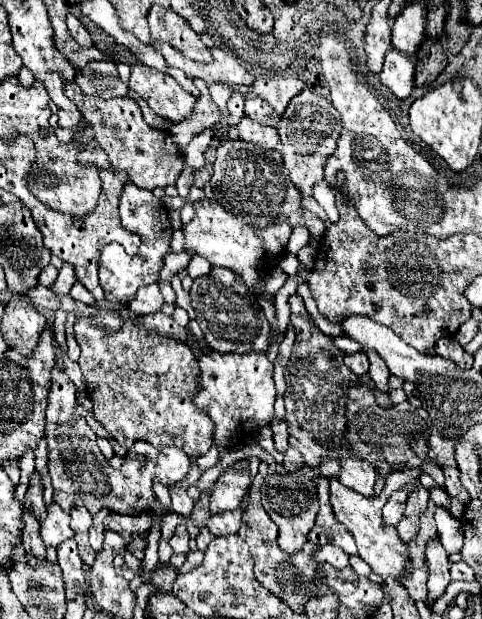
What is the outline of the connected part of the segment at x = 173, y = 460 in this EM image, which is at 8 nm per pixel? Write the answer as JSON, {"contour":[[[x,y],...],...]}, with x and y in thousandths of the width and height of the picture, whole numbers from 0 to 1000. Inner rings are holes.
{"contour":[[[114,590],[106,599],[106,632],[102,654],[93,670],[93,706],[102,722],[102,764],[110,774],[110,806],[143,826],[151,809],[168,803],[189,829],[201,829],[210,819],[222,819],[239,829],[284,832],[297,829],[301,819],[322,806],[317,800],[317,774],[330,771],[338,784],[359,784],[380,777],[392,764],[396,742],[384,729],[367,722],[317,722],[301,712],[284,712],[268,732],[259,735],[251,761],[234,758],[226,745],[214,738],[201,721],[201,704],[164,670],[156,670],[160,658],[160,625],[151,616]]]}

